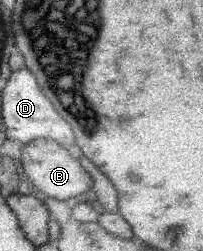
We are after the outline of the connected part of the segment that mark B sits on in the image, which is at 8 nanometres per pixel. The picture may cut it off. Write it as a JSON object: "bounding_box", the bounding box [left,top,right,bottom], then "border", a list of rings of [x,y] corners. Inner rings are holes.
{"bounding_box":[20,138,93,202],"border":[[[45,138],[33,140],[25,144],[20,159],[23,163],[23,173],[28,179],[27,185],[35,187],[44,196],[72,202],[77,195],[86,194],[93,189],[93,178],[89,172],[83,169],[79,160],[71,157],[68,147],[62,146],[59,142]]]}

